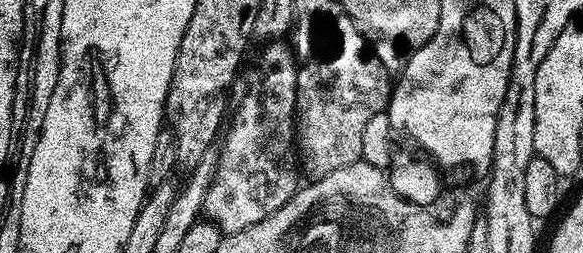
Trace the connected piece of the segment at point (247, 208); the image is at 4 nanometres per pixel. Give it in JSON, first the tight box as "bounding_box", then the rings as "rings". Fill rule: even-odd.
{"bounding_box":[201,42,300,236],"rings":[[[270,42],[266,48],[266,53],[262,56],[262,73],[258,76],[258,85],[243,98],[238,104],[238,109],[234,112],[234,121],[225,129],[224,135],[221,137],[220,145],[222,149],[218,152],[218,165],[215,163],[212,168],[210,177],[210,185],[204,194],[204,202],[202,203],[201,215],[205,217],[209,223],[219,228],[225,235],[231,236],[240,230],[248,230],[248,226],[256,226],[256,222],[260,222],[264,218],[268,218],[276,210],[280,210],[284,206],[284,202],[288,202],[294,197],[295,192],[300,187],[298,181],[298,172],[294,169],[294,160],[296,164],[296,105],[298,103],[298,68],[296,67],[296,56],[292,51],[289,43],[286,42]]]}

